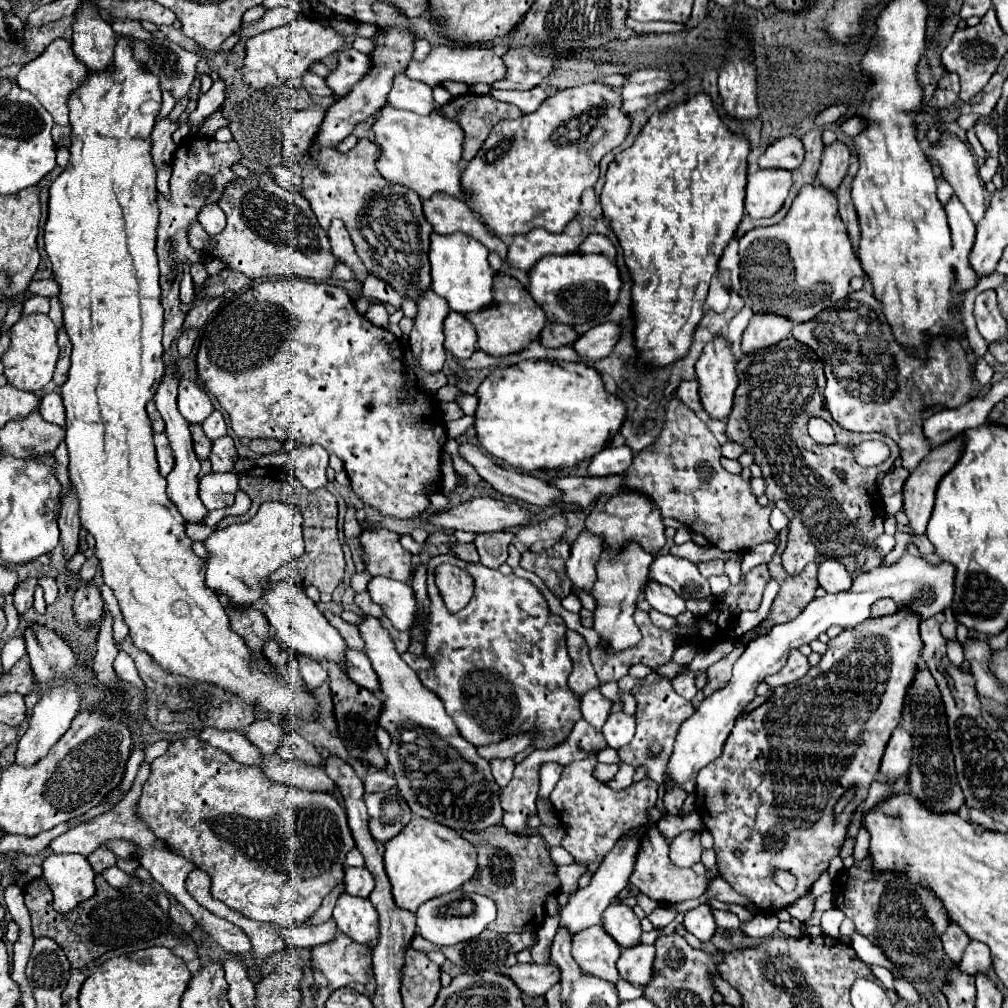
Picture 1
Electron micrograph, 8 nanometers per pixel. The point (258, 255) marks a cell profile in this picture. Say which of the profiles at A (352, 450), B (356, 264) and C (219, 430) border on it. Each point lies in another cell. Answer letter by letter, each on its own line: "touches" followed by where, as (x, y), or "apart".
A: touches (293, 278)
B: touches (330, 246)
C: apart

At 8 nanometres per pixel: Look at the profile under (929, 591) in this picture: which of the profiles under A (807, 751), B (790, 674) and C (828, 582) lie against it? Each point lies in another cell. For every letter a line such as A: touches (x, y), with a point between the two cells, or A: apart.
A: touches (719, 754)
B: touches (783, 666)
C: touches (843, 590)

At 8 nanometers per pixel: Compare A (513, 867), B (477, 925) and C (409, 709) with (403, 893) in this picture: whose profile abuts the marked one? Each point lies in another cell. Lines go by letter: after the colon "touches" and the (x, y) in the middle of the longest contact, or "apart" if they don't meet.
A: touches (476, 857)
B: touches (437, 896)
C: touches (438, 823)

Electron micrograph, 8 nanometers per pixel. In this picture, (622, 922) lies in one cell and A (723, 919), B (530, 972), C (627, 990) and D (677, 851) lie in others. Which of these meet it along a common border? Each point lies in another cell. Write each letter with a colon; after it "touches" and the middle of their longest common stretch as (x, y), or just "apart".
A: apart
B: apart
C: apart
D: apart

